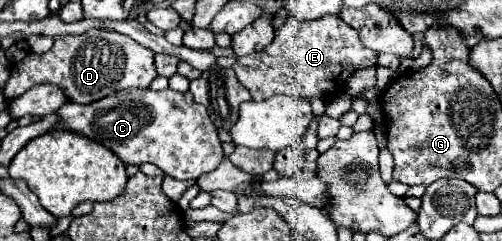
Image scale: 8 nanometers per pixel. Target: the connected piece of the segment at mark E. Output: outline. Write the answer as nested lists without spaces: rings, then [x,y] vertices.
[[[287,17],[285,23],[275,29],[273,43],[259,53],[239,57],[233,71],[255,101],[269,99],[277,93],[323,99],[333,93],[333,89],[342,89],[337,83],[346,83],[355,71],[373,65],[377,65],[377,53],[367,49],[355,29],[341,21],[341,17],[321,17],[315,21],[295,21],[295,17]]]

